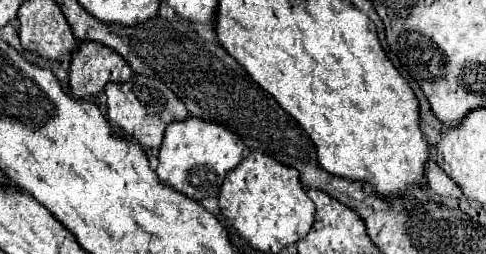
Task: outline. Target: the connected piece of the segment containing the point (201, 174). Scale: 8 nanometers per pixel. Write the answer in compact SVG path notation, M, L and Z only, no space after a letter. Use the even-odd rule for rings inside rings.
M190 115L184 121L174 121L166 127L158 155L160 165L156 173L166 185L184 193L192 201L202 201L206 197L218 195L218 189L226 173L242 161L242 155L244 143L238 135L230 133L226 127L218 123Z

